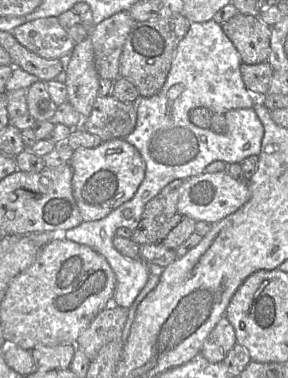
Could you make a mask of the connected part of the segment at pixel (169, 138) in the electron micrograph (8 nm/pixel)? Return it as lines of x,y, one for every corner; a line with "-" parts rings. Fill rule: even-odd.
213,20
192,22
176,49
161,91
152,97
139,97
133,102
137,108
137,122
133,132
124,139
140,152
146,164
145,177
136,193
104,218
83,221
61,234
68,240
89,246
107,259
117,279
114,305
129,308
150,274
149,266
140,258
130,259
117,251
113,245
116,230
126,227
134,231
142,219
146,203
173,180
200,175
213,161
241,163
249,156
260,154
264,128
252,108
257,98
247,90
242,80
241,63
240,54
220,24
-
198,107
205,107
213,114
223,114
227,131
217,134
210,128
194,125
189,112

